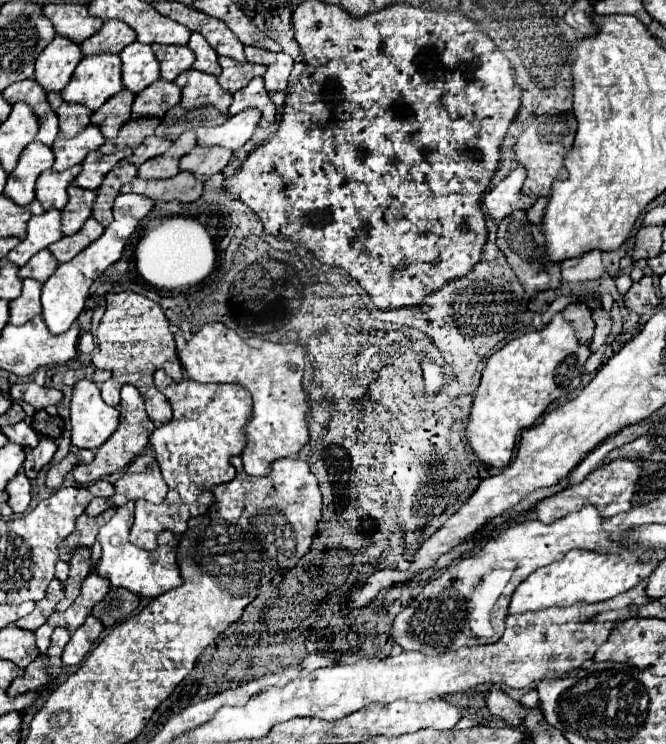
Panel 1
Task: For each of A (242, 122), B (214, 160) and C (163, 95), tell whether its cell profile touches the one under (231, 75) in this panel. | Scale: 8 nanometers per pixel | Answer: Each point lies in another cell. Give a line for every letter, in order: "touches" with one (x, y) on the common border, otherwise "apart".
A: apart
B: apart
C: apart

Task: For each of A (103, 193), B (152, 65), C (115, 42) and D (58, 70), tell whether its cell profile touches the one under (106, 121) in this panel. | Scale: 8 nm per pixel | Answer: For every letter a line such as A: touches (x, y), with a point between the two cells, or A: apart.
A: apart
B: touches (129, 90)
C: apart
D: apart

